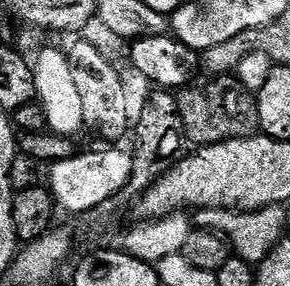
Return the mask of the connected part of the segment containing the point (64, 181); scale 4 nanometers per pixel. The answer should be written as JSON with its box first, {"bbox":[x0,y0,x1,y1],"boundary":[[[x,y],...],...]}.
{"bbox":[48,147,133,214],"boundary":[[[105,147],[102,153],[78,152],[76,156],[67,158],[65,161],[52,162],[49,173],[48,188],[51,190],[56,204],[73,213],[88,214],[90,209],[99,207],[107,199],[117,195],[117,190],[122,189],[131,179],[131,167],[133,155],[128,148]]]}

